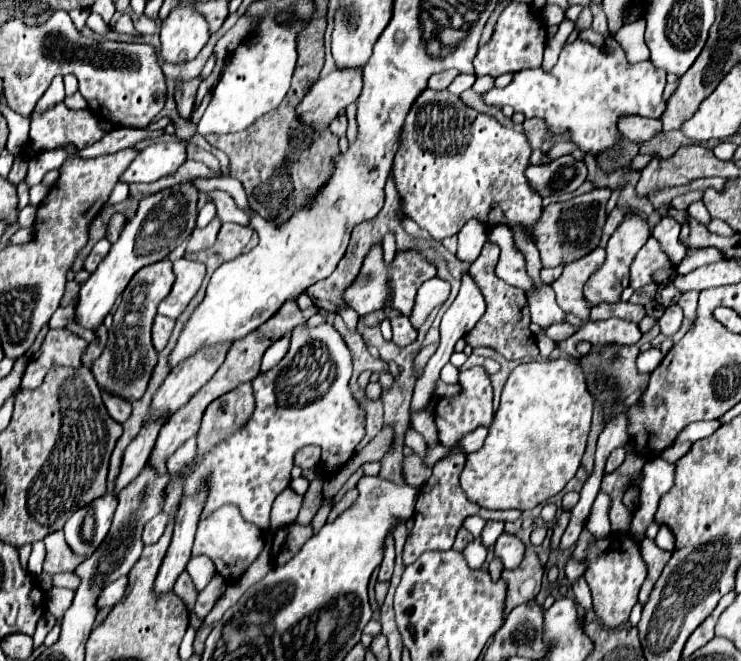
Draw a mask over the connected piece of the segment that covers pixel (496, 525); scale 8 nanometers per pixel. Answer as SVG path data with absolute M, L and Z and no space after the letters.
M501 520L487 521L481 533L483 545L486 548L492 546L496 542L498 536L504 531L504 527L505 527L504 521L501 521Z

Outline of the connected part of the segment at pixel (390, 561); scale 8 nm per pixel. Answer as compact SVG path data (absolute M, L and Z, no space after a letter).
M388 534L384 538L384 558L380 564L380 572L378 572L378 580L390 580L394 570L394 536Z

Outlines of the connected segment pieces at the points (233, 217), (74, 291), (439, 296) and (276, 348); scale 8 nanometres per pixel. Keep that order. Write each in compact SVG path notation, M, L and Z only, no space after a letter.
M210 190L208 192L208 202L212 202L216 206L216 216L220 218L220 222L238 222L238 224L248 224L248 216L244 210L236 208L232 196L228 196L228 192L222 190Z
M72 280L68 286L66 286L66 294L62 296L62 302L60 302L60 306L68 306L68 304L72 304L72 300L78 296L78 290L80 290L80 282L76 282L76 280Z
M436 276L430 278L430 280L426 280L426 282L418 288L416 304L414 304L412 314L410 314L412 326L418 330L418 328L424 324L424 320L428 318L428 314L430 314L436 306L440 306L442 302L446 302L448 294L450 294L450 284L448 284L448 282L436 278Z
M288 332L288 336L282 336L280 340L276 340L276 342L266 350L266 354L264 354L264 358L262 358L262 366L272 368L272 366L276 366L276 364L282 360L282 356L288 352L290 336L292 336L292 332Z

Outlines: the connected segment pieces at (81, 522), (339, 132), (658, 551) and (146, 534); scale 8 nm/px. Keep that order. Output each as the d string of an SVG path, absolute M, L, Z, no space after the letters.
M104 494L90 502L88 506L76 510L68 522L64 524L66 542L80 558L92 556L96 548L102 544L108 528L112 524L112 512L116 510L116 496Z
M340 112L340 116L336 116L336 120L332 120L332 124L330 124L330 132L336 134L338 138L342 138L342 136L346 136L346 128L348 128L348 120L346 120L344 112Z
M644 538L640 542L640 550L642 550L642 558L648 566L648 578L646 582L642 584L642 590L640 590L640 604L644 606L648 602L648 596L656 584L656 580L660 578L660 572L664 570L664 566L668 564L672 552L664 552L662 548L656 548L656 542L652 538Z
M164 514L154 516L154 518L152 518L152 520L144 526L144 532L142 532L142 542L144 542L144 544L154 544L154 542L158 542L158 538L164 534L166 522L168 522L168 518L166 518Z

